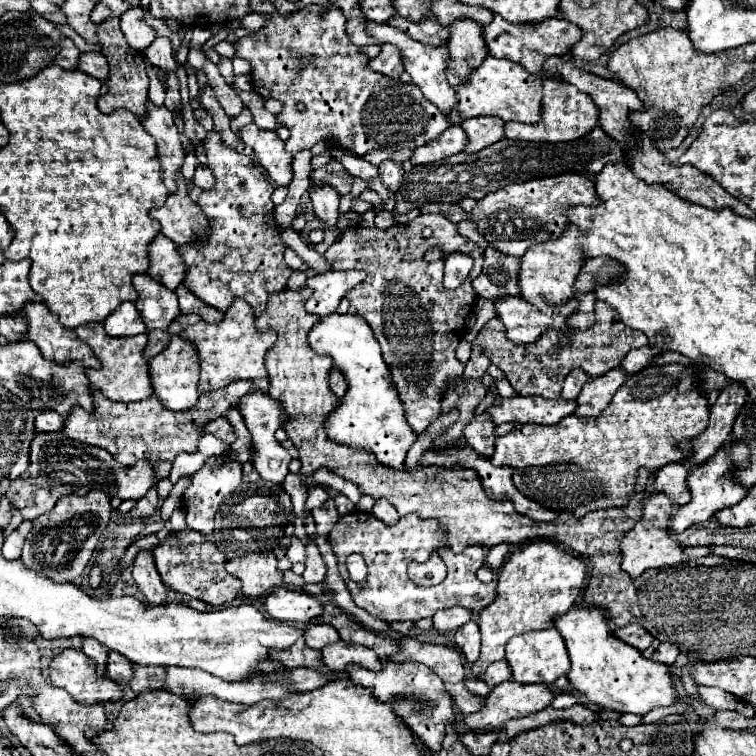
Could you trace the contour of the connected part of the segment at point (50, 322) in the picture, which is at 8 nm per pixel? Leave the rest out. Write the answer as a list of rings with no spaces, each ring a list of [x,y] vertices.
[[[26,303],[24,313],[28,321],[26,339],[34,341],[46,359],[54,359],[56,363],[80,361],[84,367],[100,367],[92,349],[74,331],[62,327],[44,303]]]

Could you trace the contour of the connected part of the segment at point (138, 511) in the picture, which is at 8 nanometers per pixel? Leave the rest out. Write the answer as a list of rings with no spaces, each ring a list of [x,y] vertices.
[[[150,489],[150,493],[146,493],[146,497],[140,497],[136,501],[130,515],[132,517],[148,517],[156,511],[156,507],[158,507],[158,495],[156,495],[156,489]]]

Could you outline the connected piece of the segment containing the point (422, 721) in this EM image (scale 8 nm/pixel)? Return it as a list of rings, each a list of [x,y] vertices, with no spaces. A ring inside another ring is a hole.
[[[382,659],[384,663],[384,673],[370,673],[366,669],[360,669],[358,665],[352,665],[350,669],[346,669],[352,677],[354,683],[360,683],[362,687],[370,689],[374,693],[374,697],[378,697],[380,701],[394,701],[394,697],[402,697],[402,693],[406,695],[406,701],[398,701],[394,703],[394,709],[400,717],[404,717],[404,721],[408,723],[408,727],[432,749],[432,753],[438,753],[438,749],[442,747],[442,739],[446,735],[446,727],[454,725],[454,709],[452,709],[452,699],[446,695],[442,681],[421,663],[412,662],[391,662]],[[414,701],[426,701],[426,709],[420,709],[418,713],[414,713],[414,709],[410,709],[410,705],[414,705]]]

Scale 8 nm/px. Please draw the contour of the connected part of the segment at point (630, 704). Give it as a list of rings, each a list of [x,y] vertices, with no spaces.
[[[572,607],[566,615],[554,617],[554,625],[570,653],[572,669],[568,671],[568,681],[582,699],[596,703],[604,711],[634,715],[646,715],[656,707],[670,707],[678,701],[668,665],[644,659],[638,649],[616,639],[602,611],[594,607]]]

